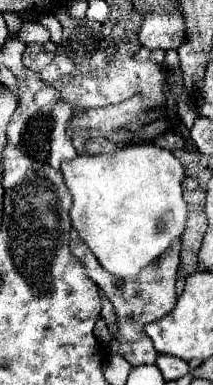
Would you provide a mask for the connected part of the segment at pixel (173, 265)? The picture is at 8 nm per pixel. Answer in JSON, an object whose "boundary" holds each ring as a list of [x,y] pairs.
{"boundary":[[[177,238],[161,258],[153,260],[149,266],[145,266],[137,278],[133,280],[121,280],[103,270],[103,266],[97,262],[89,246],[85,246],[83,240],[71,240],[71,252],[81,260],[81,264],[87,270],[87,276],[99,286],[99,290],[105,292],[105,296],[111,300],[115,316],[117,316],[117,332],[115,340],[119,344],[119,354],[131,364],[131,366],[141,366],[141,364],[155,364],[157,352],[153,350],[153,344],[149,342],[149,336],[145,334],[143,326],[149,322],[155,322],[163,316],[167,316],[177,302],[175,294],[175,278],[177,278],[177,266],[179,266],[179,250],[181,250],[181,240]]]}

